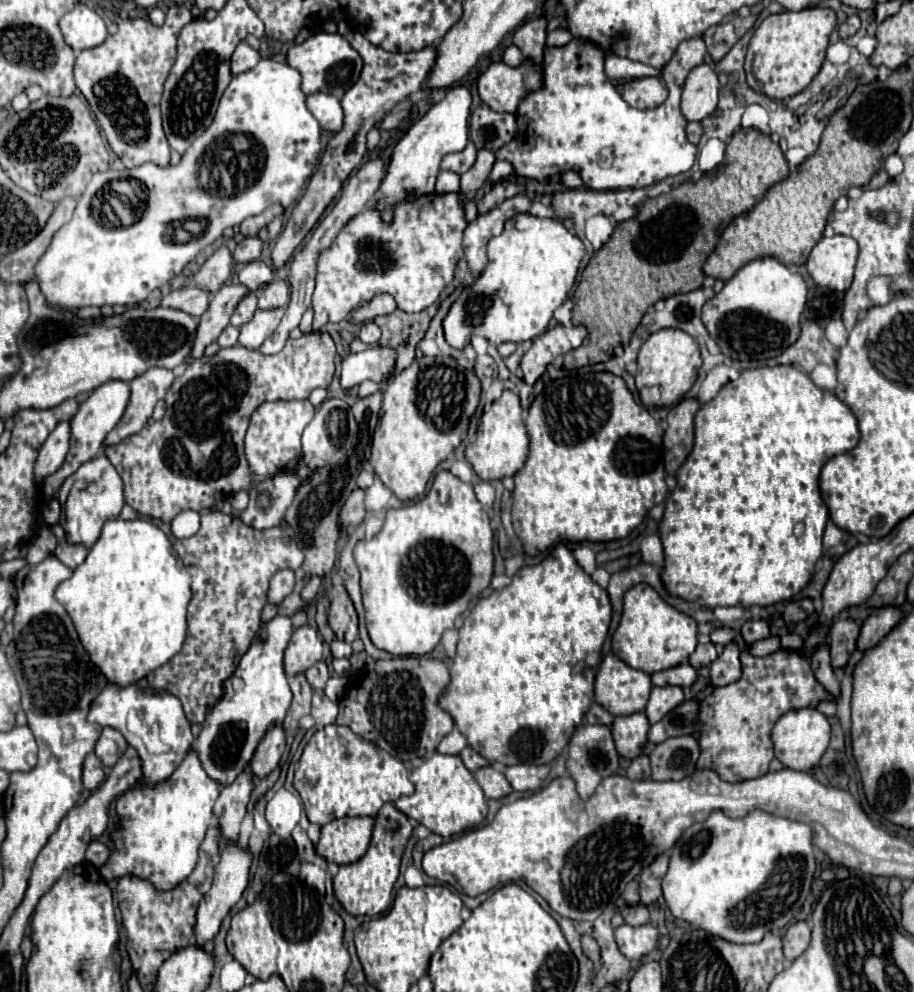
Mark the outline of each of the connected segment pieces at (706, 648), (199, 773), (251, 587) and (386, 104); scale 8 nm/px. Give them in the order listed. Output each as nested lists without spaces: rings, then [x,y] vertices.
[[[707,642],[707,644],[697,646],[693,656],[689,656],[689,664],[693,664],[693,668],[703,668],[703,666],[709,666],[715,658],[717,658],[715,646],[711,642]]]
[[[189,750],[181,766],[165,782],[153,784],[153,786],[139,782],[135,788],[129,788],[127,792],[123,792],[117,798],[117,806],[115,806],[119,828],[111,830],[113,850],[111,850],[109,862],[99,870],[101,876],[109,882],[111,878],[135,874],[143,880],[149,880],[155,888],[175,888],[181,880],[185,880],[185,876],[189,876],[189,872],[193,872],[197,864],[197,850],[205,838],[209,824],[213,822],[213,804],[219,796],[219,788],[221,788],[219,782],[209,778],[207,772],[203,770],[197,752]]]
[[[209,512],[201,516],[201,528],[195,536],[177,540],[175,550],[191,574],[191,602],[187,608],[187,636],[183,648],[167,664],[147,674],[147,682],[153,690],[173,692],[187,714],[189,722],[205,722],[209,708],[213,708],[223,696],[223,682],[235,672],[241,656],[247,652],[251,640],[261,626],[261,610],[267,604],[269,580],[277,570],[299,568],[301,550],[289,544],[289,528],[285,524],[269,530],[255,530],[245,526],[235,514]]]
[[[359,32],[347,34],[347,40],[361,54],[361,58],[363,58],[365,64],[363,64],[363,70],[361,70],[361,76],[359,76],[357,84],[351,90],[347,90],[345,96],[343,96],[343,100],[341,100],[341,106],[345,110],[343,130],[337,132],[329,140],[329,144],[327,144],[327,148],[325,148],[325,152],[321,156],[319,170],[311,176],[303,198],[295,204],[285,230],[277,238],[277,244],[275,244],[273,256],[271,256],[273,262],[275,262],[275,266],[283,266],[291,258],[293,250],[303,242],[305,234],[317,224],[317,220],[321,218],[323,210],[331,204],[331,200],[335,198],[335,194],[341,190],[343,180],[353,172],[353,168],[357,168],[363,162],[367,132],[377,122],[381,122],[383,116],[387,112],[391,112],[401,100],[405,100],[413,92],[419,92],[425,86],[427,76],[429,76],[429,72],[431,72],[431,68],[435,64],[435,58],[437,58],[435,46],[429,46],[429,48],[423,48],[423,50],[417,50],[417,52],[391,54],[391,52],[385,52],[383,48],[379,48],[379,46],[373,46]]]

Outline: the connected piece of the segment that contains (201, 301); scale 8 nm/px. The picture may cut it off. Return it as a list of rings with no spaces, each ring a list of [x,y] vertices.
[[[185,286],[185,288],[171,290],[167,296],[163,296],[161,306],[173,308],[173,310],[183,310],[183,312],[199,318],[205,312],[205,308],[209,306],[209,298],[211,298],[211,294],[207,294],[205,290],[195,288],[195,286]]]

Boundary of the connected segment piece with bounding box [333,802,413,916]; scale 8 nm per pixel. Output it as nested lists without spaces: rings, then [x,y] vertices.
[[[387,802],[375,816],[373,838],[371,838],[367,854],[353,864],[339,866],[339,872],[333,878],[333,890],[335,890],[335,898],[351,916],[375,916],[375,914],[385,912],[391,906],[393,884],[399,876],[401,856],[411,836],[411,830],[413,828],[409,824],[409,818],[403,812],[399,812],[393,802]]]

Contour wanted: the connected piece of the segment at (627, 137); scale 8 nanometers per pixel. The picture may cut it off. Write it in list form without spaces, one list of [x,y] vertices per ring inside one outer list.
[[[573,38],[569,44],[557,48],[557,46],[547,46],[543,52],[543,68],[545,68],[545,84],[531,92],[521,104],[517,112],[517,136],[513,142],[507,146],[499,148],[495,152],[497,160],[507,160],[513,164],[513,172],[521,178],[531,178],[531,180],[543,180],[553,174],[563,174],[565,170],[577,170],[577,174],[583,178],[585,186],[593,190],[609,190],[609,188],[645,188],[655,182],[661,182],[669,176],[677,176],[681,172],[687,172],[697,154],[697,146],[687,142],[685,126],[687,120],[681,114],[679,100],[681,100],[681,90],[685,84],[687,74],[691,68],[701,64],[705,60],[705,42],[703,38],[689,38],[683,40],[669,64],[663,66],[661,78],[667,84],[669,96],[667,100],[657,106],[657,108],[647,108],[647,110],[637,110],[629,106],[615,86],[609,82],[605,76],[603,64],[607,58],[607,50],[589,44],[589,40],[579,40]]]

